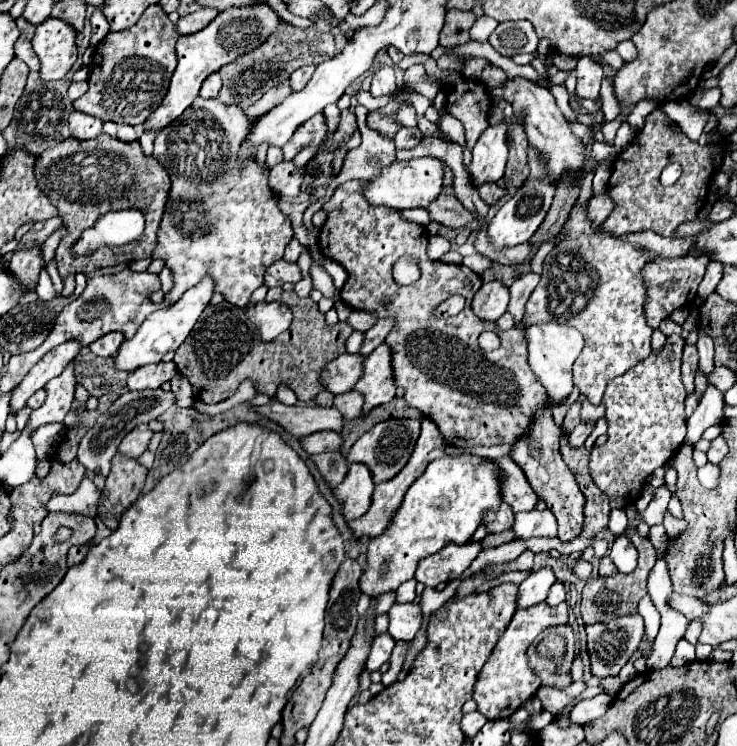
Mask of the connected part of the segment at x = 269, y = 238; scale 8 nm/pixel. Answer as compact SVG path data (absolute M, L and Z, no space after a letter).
M200 96L178 120L172 122L172 126L156 134L154 158L164 166L172 182L170 196L164 208L164 218L158 230L156 248L152 250L152 260L154 258L164 260L166 268L170 268L174 278L172 290L164 294L164 302L158 308L174 304L188 288L196 286L204 276L210 276L214 280L214 292L220 292L224 296L224 302L242 308L248 320L254 322L256 328L260 330L262 340L272 342L278 334L290 328L291 309L278 301L271 303L263 301L250 306L250 299L252 292L264 284L266 268L284 256L284 248L292 240L292 226L290 218L282 214L282 210L278 208L278 196L268 186L270 168L260 166L256 158L248 158L248 164L242 164L240 168L238 154L248 134L250 122L246 120L240 108L224 106L216 98L204 100Z

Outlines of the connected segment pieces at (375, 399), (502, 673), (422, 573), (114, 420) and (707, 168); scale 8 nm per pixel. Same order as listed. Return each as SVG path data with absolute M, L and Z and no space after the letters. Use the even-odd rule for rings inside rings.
M380 344L366 360L364 372L356 382L354 390L364 396L362 414L370 412L374 406L386 404L396 394L396 384L392 380L392 358L386 344Z
M540 602L540 604L536 604L536 608L518 610L514 614L514 618L508 624L502 640L496 644L496 648L492 650L488 662L484 664L484 668L478 674L478 680L476 680L476 686L474 686L474 702L476 702L480 714L484 714L488 720L508 718L530 696L536 694L536 690L540 688L540 676L528 666L526 650L542 630L546 630L550 626L566 624L566 620L568 620L566 602L562 602L562 604L554 606L554 608L548 606L546 602Z
M468 542L464 546L446 544L440 552L424 558L416 570L416 580L426 588L436 588L442 582L456 580L478 556L480 542Z
M142 390L142 392L124 392L118 400L112 402L112 406L96 420L96 424L84 434L84 438L80 440L78 446L78 456L76 460L90 472L98 472L102 476L108 476L110 472L110 460L112 456L118 452L118 444L122 442L122 438L138 424L142 422L150 422L154 418L158 418L162 412L166 412L170 406L176 404L176 398L172 392L164 392L164 390Z
M654 110L644 128L636 134L634 142L618 156L614 162L612 178L608 184L608 194L616 202L614 212L606 218L604 228L612 230L616 236L640 230L652 230L660 236L674 236L682 222L694 220L706 202L708 186L716 174L716 166L710 162L710 148L690 142L680 128L672 130L666 126L668 116L662 110ZM670 162L680 162L682 176L672 186L660 184L660 174Z

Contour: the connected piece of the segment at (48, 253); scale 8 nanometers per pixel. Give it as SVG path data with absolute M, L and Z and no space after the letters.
M58 228L56 232L53 232L49 238L44 242L43 247L42 247L42 255L44 259L44 269L48 265L48 263L54 259L55 253L56 253L56 248L58 247L58 244L60 242L60 238L66 234L66 228Z

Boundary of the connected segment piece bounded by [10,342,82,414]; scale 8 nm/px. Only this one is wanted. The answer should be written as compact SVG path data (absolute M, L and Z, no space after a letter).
M72 342L72 344L60 344L60 348L48 352L48 354L28 372L28 376L12 390L10 414L18 414L18 412L26 406L28 398L30 398L36 390L44 388L52 378L60 376L62 370L68 366L68 362L72 362L72 358L80 352L80 348L82 348L80 344Z

